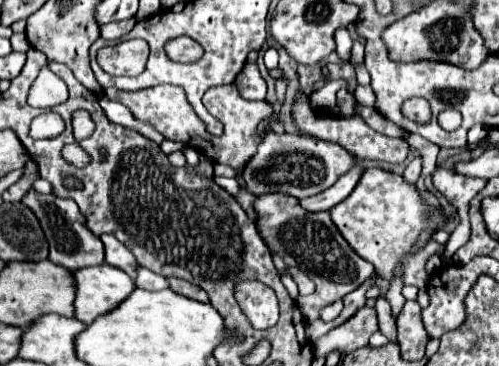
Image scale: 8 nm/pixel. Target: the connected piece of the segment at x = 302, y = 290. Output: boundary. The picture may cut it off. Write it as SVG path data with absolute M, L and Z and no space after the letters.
M287 268L287 272L289 272L289 274L293 276L293 280L297 282L299 294L307 296L307 294L313 294L313 292L315 292L315 284L311 282L311 278L309 278L305 272L301 272L299 268Z

